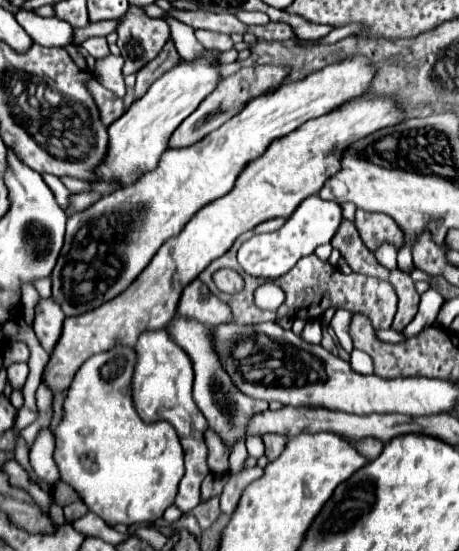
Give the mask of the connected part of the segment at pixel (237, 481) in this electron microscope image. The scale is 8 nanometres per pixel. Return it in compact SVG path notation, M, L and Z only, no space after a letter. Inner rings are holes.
M254 466L254 468L246 468L242 474L238 476L230 476L230 480L226 482L224 486L224 492L220 496L220 508L224 514L232 516L236 506L238 506L238 500L242 496L242 492L246 490L246 486L254 480L258 480L260 476L264 474L264 470L260 466Z

